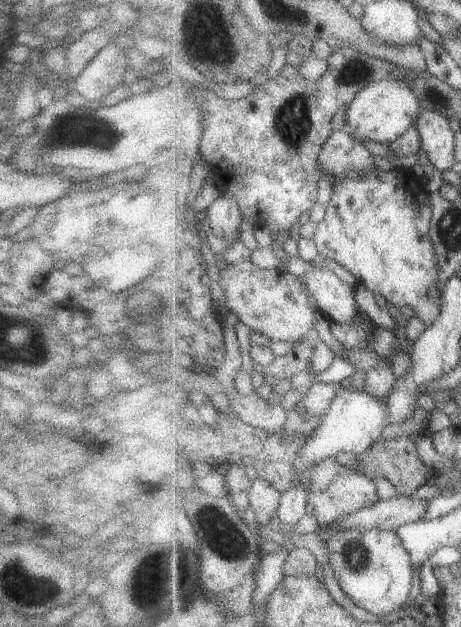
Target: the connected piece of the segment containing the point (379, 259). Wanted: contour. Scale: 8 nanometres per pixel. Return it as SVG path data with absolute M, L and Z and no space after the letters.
M373 166L373 170L369 170L367 174L359 176L359 178L343 178L339 180L336 178L332 183L333 194L329 203L326 206L326 213L322 222L317 224L314 231L312 241L314 242L318 253L325 259L331 259L336 261L339 265L343 266L349 271L357 280L357 284L369 288L374 294L383 296L385 300L389 301L394 307L405 306L413 309L413 314L423 322L426 328L429 328L433 322L437 322L438 318L442 316L443 310L443 290L439 288L439 260L438 255L435 254L434 244L430 238L431 220L431 202L427 199L426 184L425 182L415 176L413 170L407 169L402 171L401 169L392 169L387 172L377 166Z

